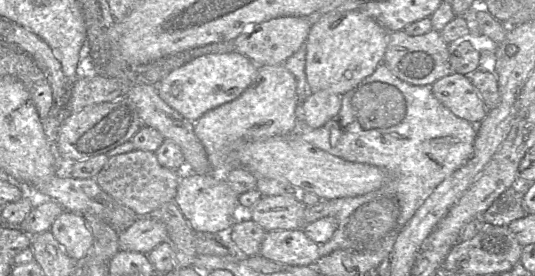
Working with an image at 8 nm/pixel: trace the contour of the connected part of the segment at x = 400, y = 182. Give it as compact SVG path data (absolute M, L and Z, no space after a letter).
M306 42L284 62L284 66L294 75L297 82L298 133L305 141L318 149L349 162L377 166L383 169L388 176L386 183L378 190L357 197L331 199L340 201L340 208L333 216L337 219L338 227L331 239L320 245L320 257L338 249L391 253L400 231L424 200L444 179L469 160L478 131L470 122L456 116L445 107L433 95L431 86L409 84L396 77L384 63L381 63L370 76L341 96L341 108L336 116L320 128L311 128L303 120L301 113L303 99L309 93L305 64Z

